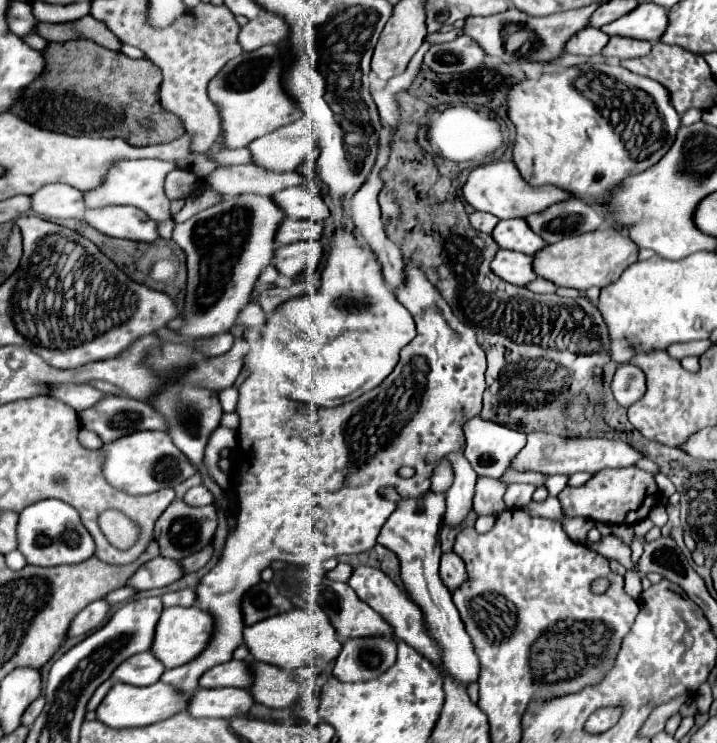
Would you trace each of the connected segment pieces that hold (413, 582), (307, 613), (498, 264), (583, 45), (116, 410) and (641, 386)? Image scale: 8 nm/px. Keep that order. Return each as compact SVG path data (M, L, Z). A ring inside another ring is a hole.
M429 492L429 496L421 500L399 500L397 510L389 516L389 520L383 524L377 542L385 548L393 550L401 558L401 578L405 582L405 588L409 596L429 614L429 626L433 626L433 634L437 634L437 640L441 642L443 654L445 654L445 670L453 674L459 682L473 682L479 676L479 662L473 652L473 644L469 634L465 632L465 626L459 618L459 612L451 600L449 590L445 590L445 584L439 578L439 528L443 522L445 512L445 498L441 494Z
M311 604L309 608L293 608L273 618L265 618L265 622L257 622L257 626L245 628L243 638L255 660L273 664L285 672L295 672L297 668L311 664L327 666L341 652L337 632L329 616L317 604Z
M511 250L497 252L497 258L493 260L493 272L517 286L525 286L537 278L533 270L533 256Z
M585 28L581 30L581 34L575 34L571 40L569 40L569 46L567 46L567 52L569 54L585 54L585 56L597 56L601 54L601 50L607 46L609 42L609 34L601 32L599 28Z
M105 396L101 402L97 402L97 406L91 406L87 410L79 412L79 422L83 428L95 432L103 440L103 444L115 442L115 440L129 436L133 432L139 432L139 430L169 430L169 424L161 412L157 412L153 406L149 406L145 402L133 400L127 396Z
M621 364L613 374L611 390L617 404L629 408L645 394L645 374L633 364Z

